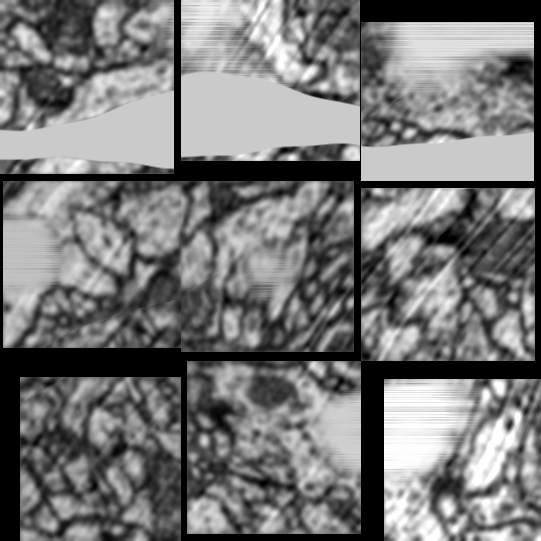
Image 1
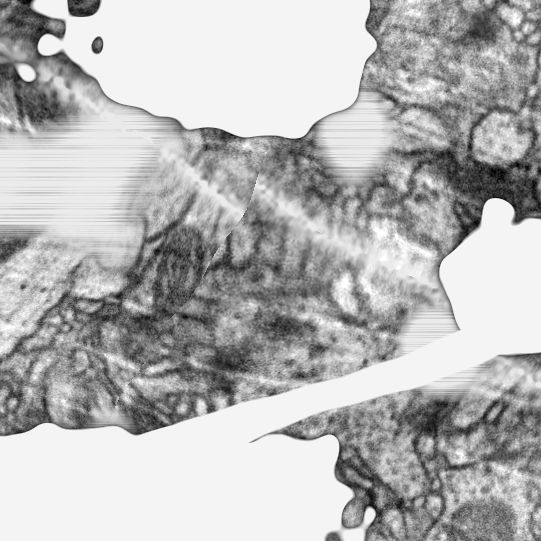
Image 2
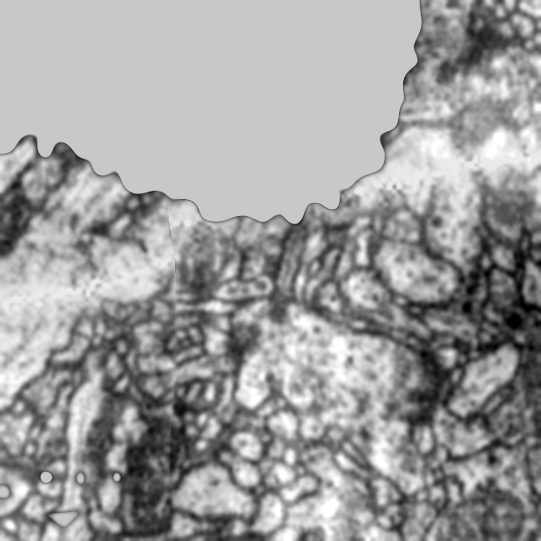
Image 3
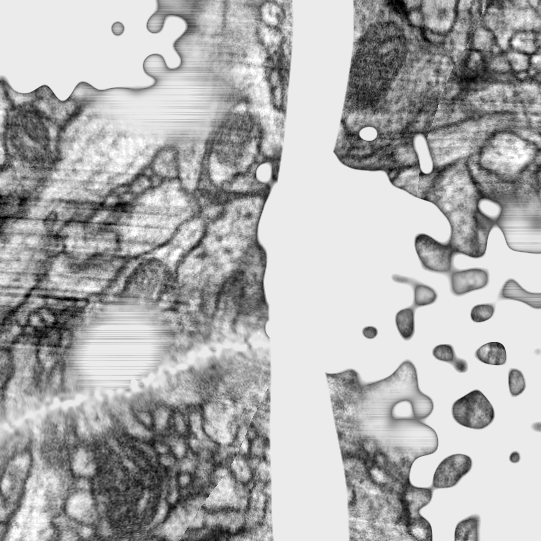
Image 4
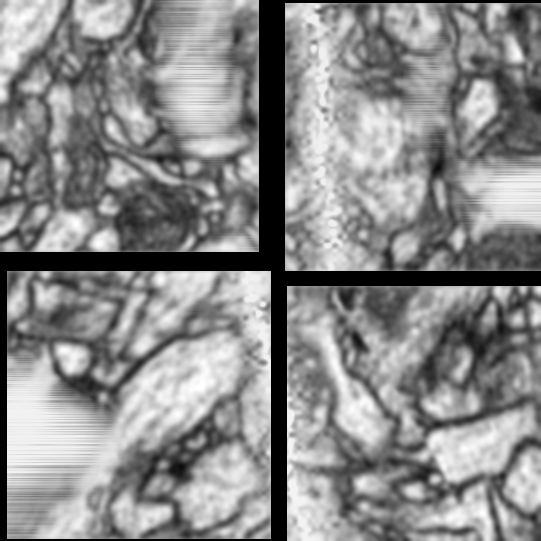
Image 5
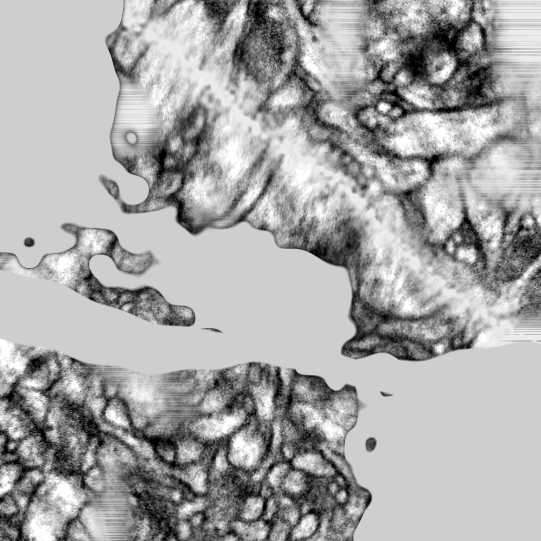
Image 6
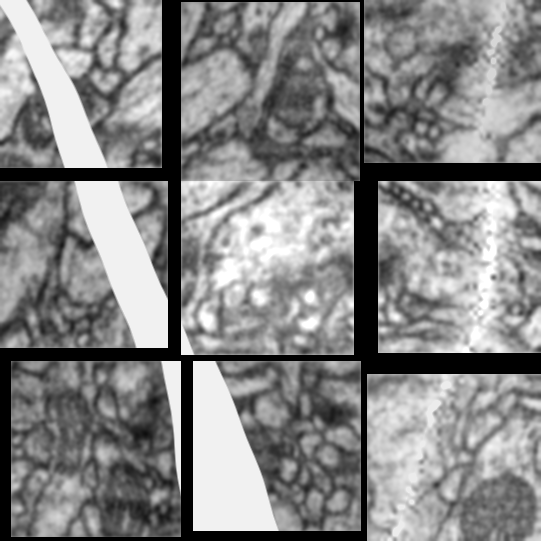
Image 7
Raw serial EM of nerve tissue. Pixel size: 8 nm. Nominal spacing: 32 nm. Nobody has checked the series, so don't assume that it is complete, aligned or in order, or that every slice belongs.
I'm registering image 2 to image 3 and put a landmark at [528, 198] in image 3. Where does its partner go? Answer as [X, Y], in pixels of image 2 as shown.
[503, 187]

